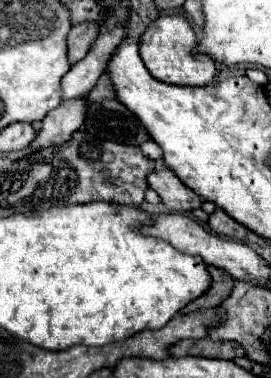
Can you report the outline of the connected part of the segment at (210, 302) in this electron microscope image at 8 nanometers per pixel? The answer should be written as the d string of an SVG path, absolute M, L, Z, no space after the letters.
M208 266L208 270L212 270L212 284L206 294L196 298L196 310L216 308L230 294L230 288L232 288L232 282L230 282L232 278L224 270L218 270L214 266Z

